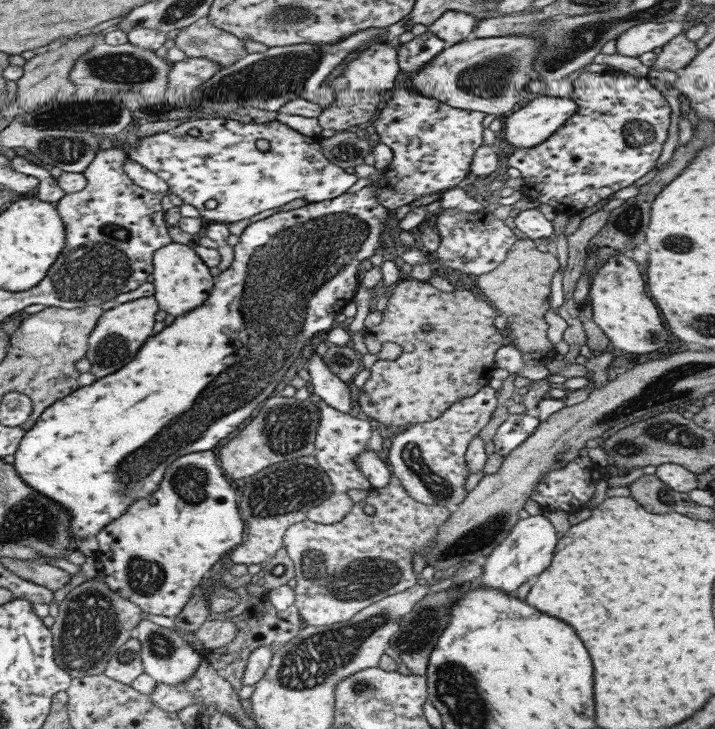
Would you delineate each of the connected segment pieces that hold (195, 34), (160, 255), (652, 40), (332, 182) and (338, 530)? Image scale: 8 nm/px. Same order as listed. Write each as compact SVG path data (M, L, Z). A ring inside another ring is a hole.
M199 22L191 23L184 30L179 31L173 37L175 47L180 49L186 57L209 59L220 67L226 67L237 62L241 56L245 56L247 51L244 48L243 40L229 34L228 32L215 28L211 23Z
M171 242L164 248L159 248L153 254L151 262L154 299L159 310L166 314L177 317L201 306L209 296L209 290L213 289L215 279L209 274L210 268L185 244Z
M687 18L671 20L665 23L638 24L625 29L615 39L615 52L621 56L638 57L643 52L651 52L653 48L662 47L675 35L683 33L687 27Z
M229 118L191 120L173 126L165 132L138 137L137 144L126 146L124 151L133 162L141 164L143 168L162 178L169 192L178 196L182 203L197 209L200 218L219 224L238 222L262 210L283 206L295 199L307 200L308 203L331 200L345 193L357 180L355 173L349 174L323 158L319 138L302 135L277 120L261 124L242 123ZM257 140L267 140L268 150L257 150ZM207 200L215 200L217 206L205 208Z
M390 475L386 486L370 488L366 492L365 499L353 503L350 511L339 522L317 524L305 519L290 524L281 538L281 546L285 547L289 559L293 561L296 582L293 605L302 625L321 626L349 620L361 608L411 588L417 579L411 568L413 555L419 553L427 562L427 547L435 543L439 525L451 513L445 507L426 505L411 499L393 475Z

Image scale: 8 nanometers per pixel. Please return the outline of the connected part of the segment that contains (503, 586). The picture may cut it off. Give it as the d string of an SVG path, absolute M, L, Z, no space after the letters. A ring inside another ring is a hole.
M529 515L518 519L509 532L506 532L505 539L481 561L483 571L471 585L487 586L504 594L513 594L523 582L527 582L531 576L541 574L549 566L557 542L559 537L555 534L555 529L543 515Z

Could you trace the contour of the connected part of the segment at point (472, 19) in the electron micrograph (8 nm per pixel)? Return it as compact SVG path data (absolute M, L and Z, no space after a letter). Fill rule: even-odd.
M446 10L426 29L435 33L447 45L461 42L463 38L470 38L473 26L477 25L478 17L465 12Z

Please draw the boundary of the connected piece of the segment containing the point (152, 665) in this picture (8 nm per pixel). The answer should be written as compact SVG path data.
M142 618L135 627L137 640L139 641L139 658L143 665L143 672L151 677L156 684L176 687L184 684L185 680L195 674L197 665L200 663L200 656L177 631L165 628Z

